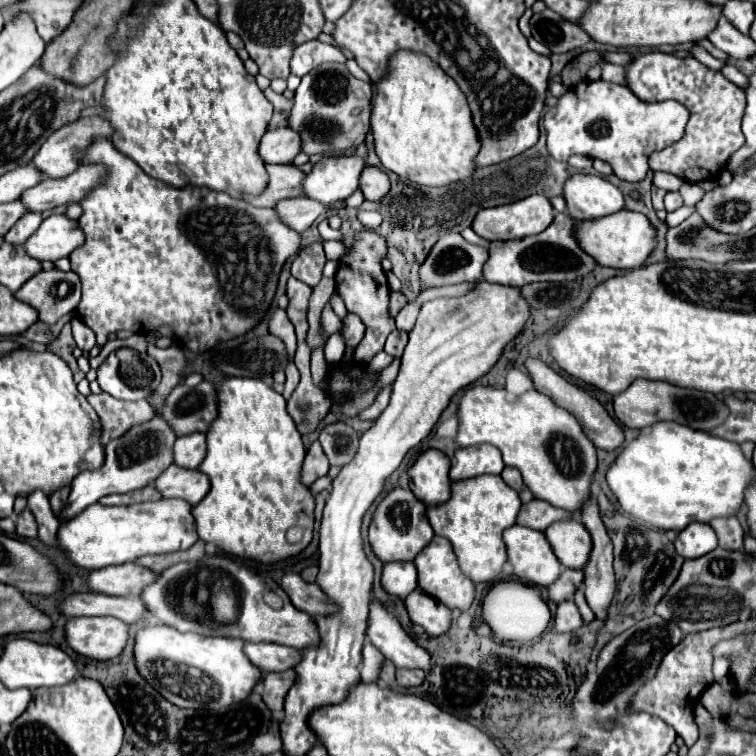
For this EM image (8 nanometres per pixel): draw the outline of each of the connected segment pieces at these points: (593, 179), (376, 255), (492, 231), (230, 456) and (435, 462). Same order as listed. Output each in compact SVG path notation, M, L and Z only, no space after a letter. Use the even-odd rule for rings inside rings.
M574 174L564 186L568 212L584 222L624 210L624 194L596 174Z
M360 232L356 246L350 248L350 254L340 260L336 272L336 290L340 298L344 300L348 312L356 314L366 326L366 334L354 354L354 360L360 364L370 362L372 356L384 348L386 336L396 328L394 318L388 316L388 282L380 266L382 258L386 258L386 242L374 232Z
M532 194L524 200L518 200L514 204L506 204L506 206L496 206L496 208L486 208L480 210L472 222L472 228L478 236L486 238L486 240L516 240L516 238L526 238L532 234L540 234L542 230L546 230L554 220L554 208L550 204L550 200L542 194Z
M226 376L216 386L218 416L206 432L206 458L200 464L200 472L210 478L210 492L192 506L192 516L198 526L198 536L204 542L212 542L224 552L254 558L260 562L276 562L286 556L298 554L312 540L314 528L314 496L300 482L300 466L304 460L302 436L296 430L292 416L286 410L286 400L282 394L274 392L260 378L240 378ZM292 526L300 526L304 536L300 542L290 544L286 532Z
M426 450L418 456L410 468L410 490L426 506L438 506L448 500L452 482L450 482L450 460L440 450Z

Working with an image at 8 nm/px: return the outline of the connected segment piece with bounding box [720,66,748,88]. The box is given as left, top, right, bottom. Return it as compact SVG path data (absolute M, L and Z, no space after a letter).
M724 66L720 72L722 72L730 82L734 82L734 84L736 84L736 86L740 86L740 88L742 88L742 86L746 86L746 82L748 82L748 80L746 80L746 76L744 76L740 70L736 70L734 66Z

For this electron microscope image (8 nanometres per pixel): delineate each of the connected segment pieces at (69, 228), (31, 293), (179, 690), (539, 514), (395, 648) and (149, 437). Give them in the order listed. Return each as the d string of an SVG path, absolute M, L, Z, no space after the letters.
M48 216L42 220L38 230L24 242L28 256L36 260L58 260L68 256L74 248L84 242L84 232L76 220L66 216Z
M56 268L50 272L40 270L14 292L14 298L36 308L38 322L52 326L78 306L80 278L74 272L60 272Z
M144 626L134 638L134 660L140 676L160 692L168 702L180 708L224 708L244 700L260 670L250 664L242 652L240 638L200 636L194 632L178 632L170 626Z
M532 500L528 504L522 504L522 510L518 514L518 524L544 532L550 524L560 520L570 520L570 518L572 518L572 512L568 510L554 508L544 500Z
M370 598L370 614L366 638L388 658L396 668L430 670L430 656L420 648L400 626L398 618L376 598Z
M154 416L150 422L128 430L118 440L112 440L106 446L106 458L104 458L104 464L100 466L100 470L84 470L74 478L70 500L58 514L58 520L66 522L66 520L74 518L90 504L96 504L102 496L126 494L126 492L144 488L148 482L156 480L160 476L160 472L164 472L172 464L174 438L176 438L176 434L170 430L170 426L164 420L160 420L160 416Z

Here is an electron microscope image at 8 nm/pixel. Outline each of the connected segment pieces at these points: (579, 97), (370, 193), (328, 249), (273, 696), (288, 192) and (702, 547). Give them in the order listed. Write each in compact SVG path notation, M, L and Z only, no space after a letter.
M580 80L572 88L568 88L560 98L558 104L548 108L544 114L544 128L546 128L546 142L548 152L554 160L566 162L572 154L582 154L590 158L604 160L612 166L614 174L628 182L640 182L648 172L648 156L654 150L662 150L684 136L684 128L688 124L688 110L680 102L640 102L628 86L606 82L606 80Z
M368 166L360 174L360 190L364 194L364 200L378 202L378 200L382 200L388 194L390 180L388 180L388 176L380 168Z
M324 241L323 248L327 260L338 261L343 255L347 253L347 247L345 247L345 245L340 241Z
M294 670L284 672L270 672L262 680L262 700L272 712L280 712L284 708L284 698L294 684Z
M266 164L266 172L270 176L268 186L262 194L258 196L242 196L246 202L252 206L262 206L262 208L272 208L278 200L284 198L296 198L302 196L300 182L304 180L304 174L290 164Z
M692 522L676 538L676 552L684 558L700 558L718 546L718 536L710 524Z

